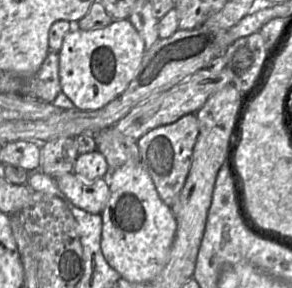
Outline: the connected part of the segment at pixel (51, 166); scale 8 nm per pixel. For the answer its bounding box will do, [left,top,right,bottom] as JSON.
[40,137,78,177]

